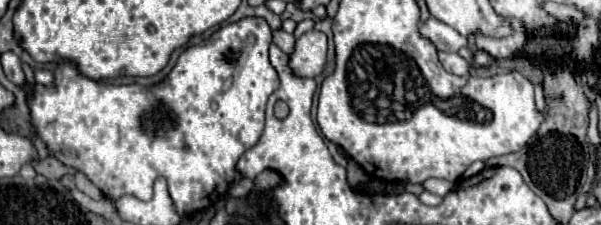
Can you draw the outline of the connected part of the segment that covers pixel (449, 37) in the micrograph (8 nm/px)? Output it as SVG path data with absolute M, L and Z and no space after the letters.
M430 17L420 23L420 35L434 43L438 51L460 51L468 45L466 37L460 35L454 27Z

